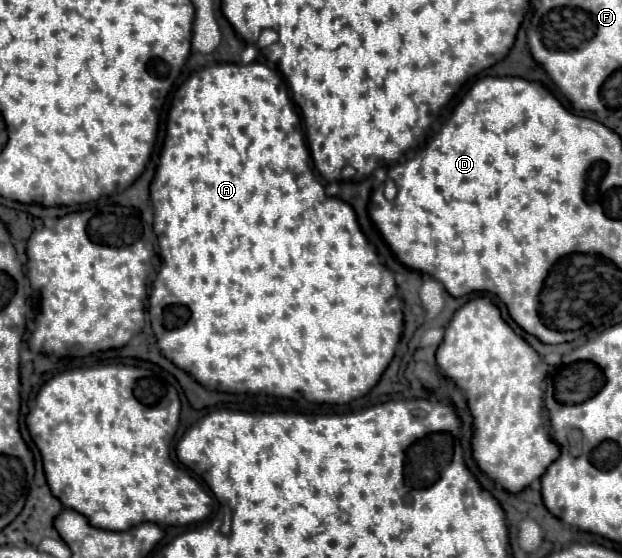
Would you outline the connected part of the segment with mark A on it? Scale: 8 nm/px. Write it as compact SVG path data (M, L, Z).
M252 62L248 66L216 63L188 78L176 90L166 120L166 138L160 154L160 164L150 184L154 232L158 238L162 266L150 288L148 316L156 346L162 356L166 356L208 390L226 394L264 392L278 398L304 398L316 404L348 404L350 400L364 396L380 380L382 372L390 364L402 334L402 300L398 298L394 274L378 262L378 254L366 242L356 222L354 210L346 202L328 198L324 194L324 186L316 180L316 174L310 166L308 148L298 130L298 122L300 118L288 96L286 82L262 62Z

